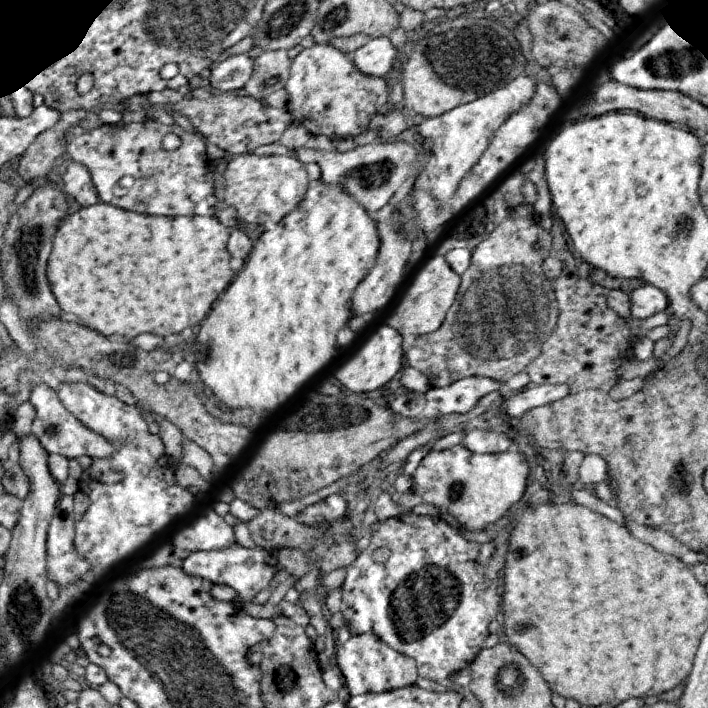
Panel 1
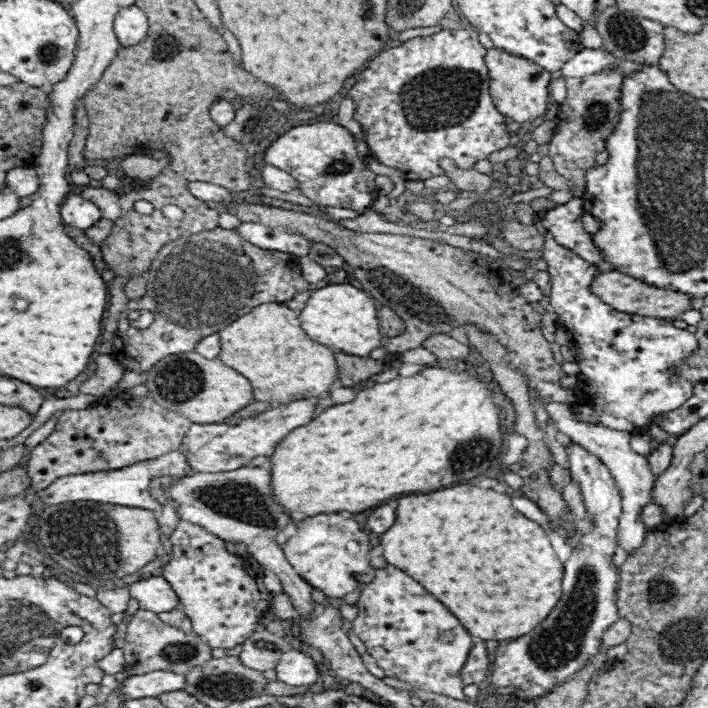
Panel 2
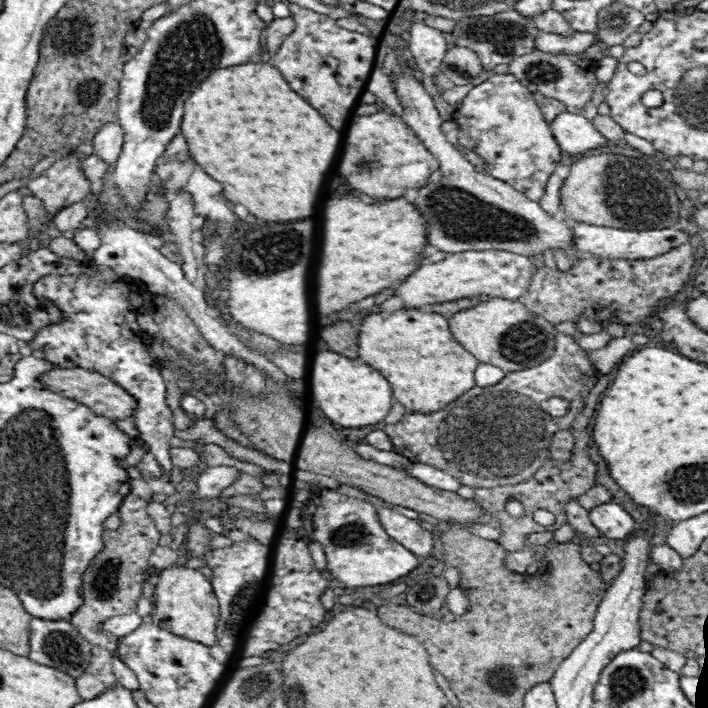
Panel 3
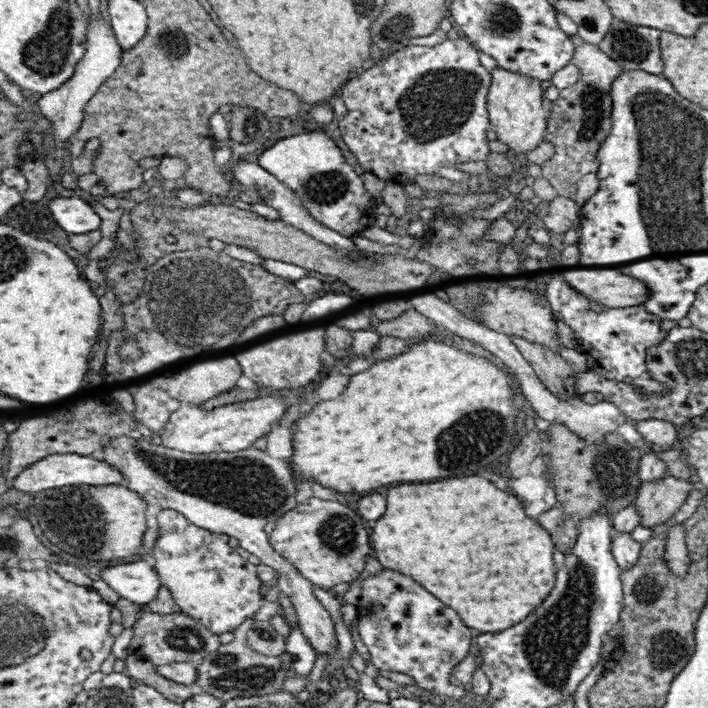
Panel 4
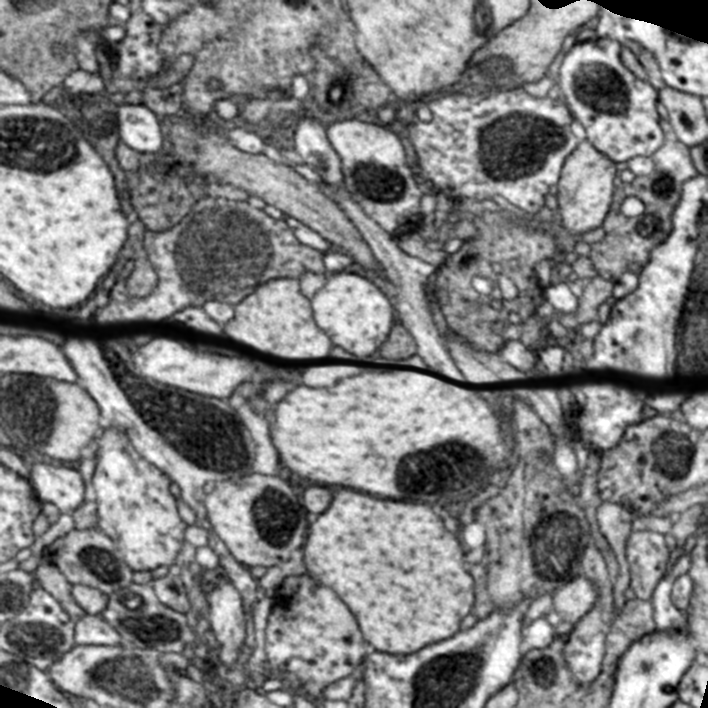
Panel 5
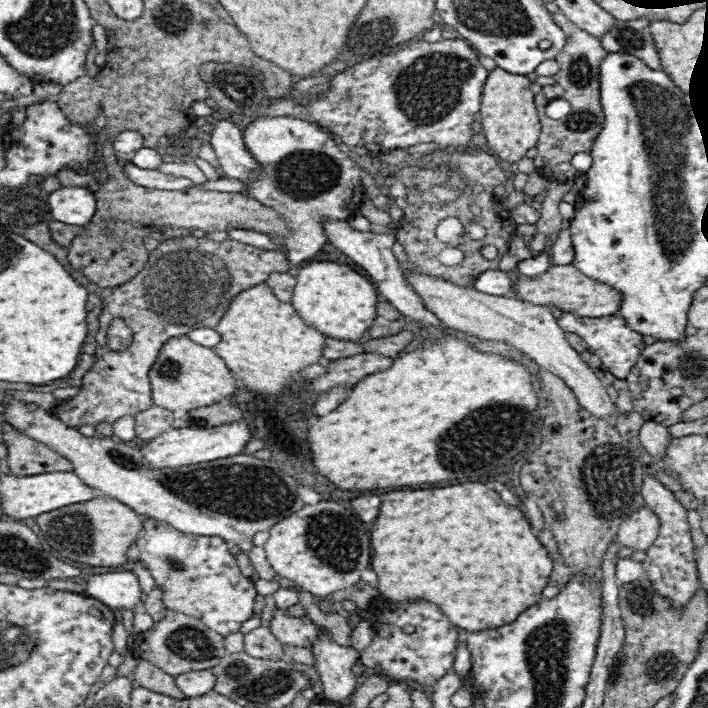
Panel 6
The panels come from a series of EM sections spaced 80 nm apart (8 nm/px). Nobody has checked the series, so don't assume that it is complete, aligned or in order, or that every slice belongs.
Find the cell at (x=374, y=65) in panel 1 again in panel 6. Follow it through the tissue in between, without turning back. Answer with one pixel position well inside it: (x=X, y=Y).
(x=120, y=592)

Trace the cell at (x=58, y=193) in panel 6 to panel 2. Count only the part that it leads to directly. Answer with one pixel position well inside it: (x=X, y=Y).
(x=76, y=211)

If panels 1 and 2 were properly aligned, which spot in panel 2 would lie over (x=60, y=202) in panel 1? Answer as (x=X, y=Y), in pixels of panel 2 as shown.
(x=505, y=659)

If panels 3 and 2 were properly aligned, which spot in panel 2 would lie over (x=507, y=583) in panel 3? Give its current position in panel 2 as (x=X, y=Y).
(x=172, y=138)

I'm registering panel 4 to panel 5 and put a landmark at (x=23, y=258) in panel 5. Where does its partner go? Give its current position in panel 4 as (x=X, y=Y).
(x=6, y=366)

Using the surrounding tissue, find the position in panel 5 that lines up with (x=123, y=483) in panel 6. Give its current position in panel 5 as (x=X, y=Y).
(x=94, y=374)

